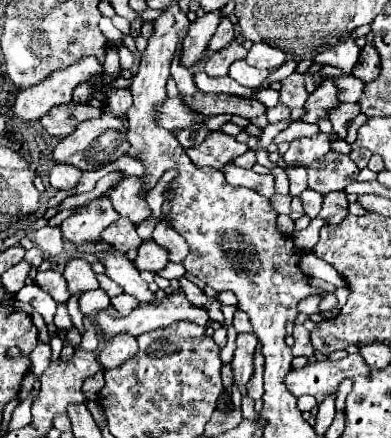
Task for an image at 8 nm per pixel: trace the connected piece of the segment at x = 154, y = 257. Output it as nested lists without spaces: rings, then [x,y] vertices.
[[[148,238],[142,242],[142,246],[138,248],[138,258],[136,258],[136,268],[138,270],[152,270],[158,272],[168,264],[168,256],[170,250],[156,244],[154,238]]]

